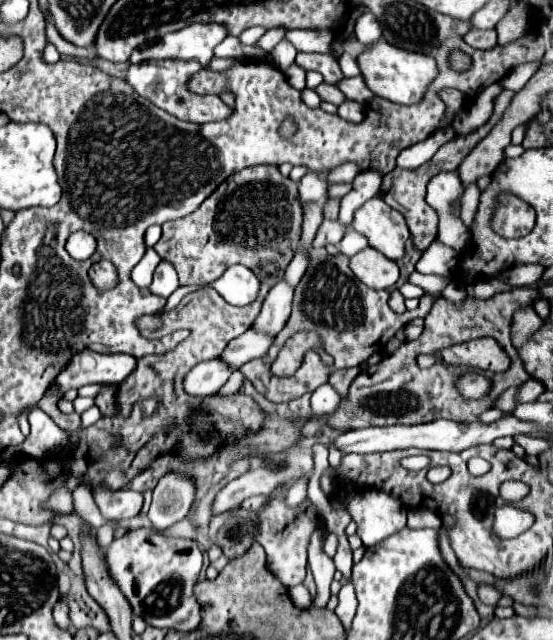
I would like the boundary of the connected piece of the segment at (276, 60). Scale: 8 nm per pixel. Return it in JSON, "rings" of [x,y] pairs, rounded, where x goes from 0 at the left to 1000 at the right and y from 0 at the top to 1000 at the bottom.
{"rings":[[[515,64],[512,67],[505,67],[486,86],[483,86],[483,95],[494,102],[494,105],[501,105],[505,111],[519,111],[530,98],[533,98],[533,86],[537,86],[537,80],[526,73],[526,70],[515,70]]]}

